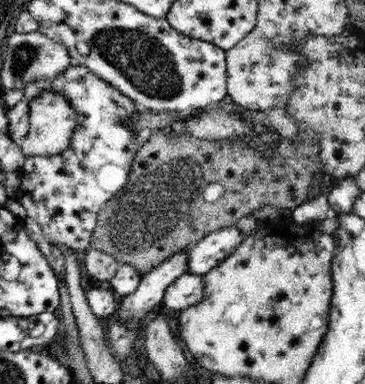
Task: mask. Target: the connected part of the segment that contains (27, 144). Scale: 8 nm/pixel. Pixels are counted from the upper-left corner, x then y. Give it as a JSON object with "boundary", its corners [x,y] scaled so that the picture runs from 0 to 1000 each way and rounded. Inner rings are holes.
{"boundary":[[[121,242],[115,253],[79,258],[79,331],[71,354],[49,372],[66,404],[96,411],[148,404],[173,393],[203,352],[205,299],[167,247]]]}

